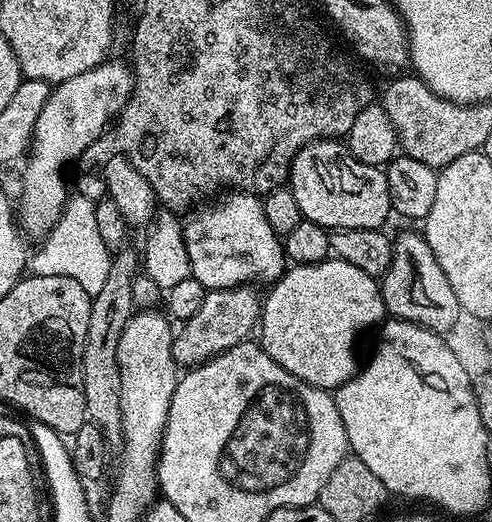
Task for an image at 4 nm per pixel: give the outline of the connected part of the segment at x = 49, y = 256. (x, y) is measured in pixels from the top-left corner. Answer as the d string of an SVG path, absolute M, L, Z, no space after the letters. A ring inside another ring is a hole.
M80 195L66 200L52 228L44 236L37 253L32 254L31 269L36 276L63 275L73 278L90 297L98 294L107 281L107 272L112 261L111 251L100 238L95 220L95 203ZM74 197L74 198L73 198Z

